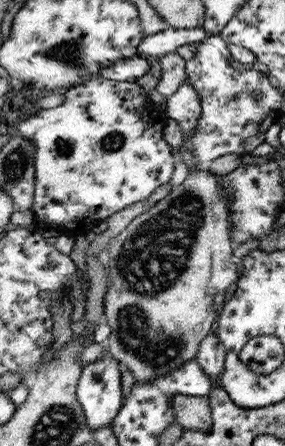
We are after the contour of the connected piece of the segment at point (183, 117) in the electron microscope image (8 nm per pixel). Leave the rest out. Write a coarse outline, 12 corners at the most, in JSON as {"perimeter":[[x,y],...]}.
{"perimeter":[[186,80],[166,101],[166,114],[183,136],[202,115],[196,89]]}

